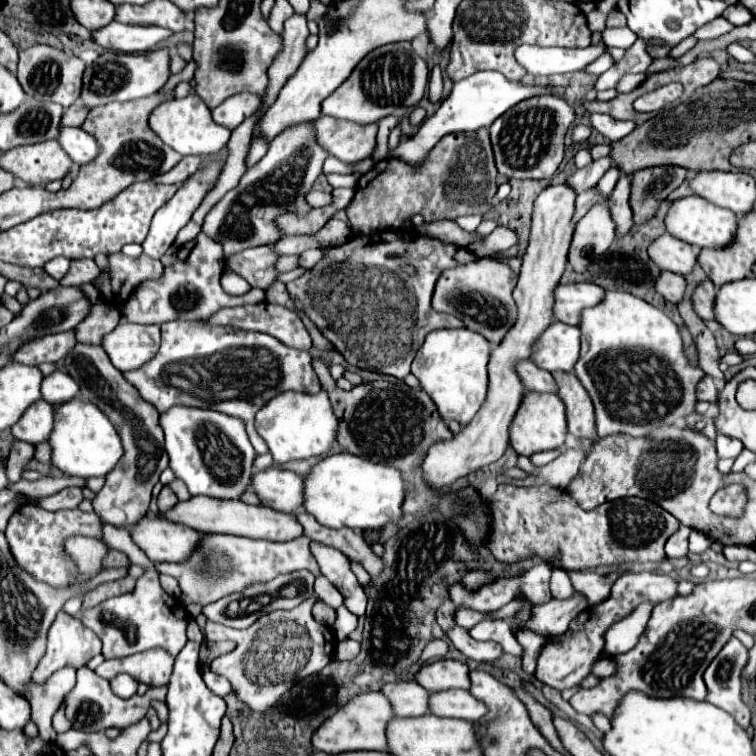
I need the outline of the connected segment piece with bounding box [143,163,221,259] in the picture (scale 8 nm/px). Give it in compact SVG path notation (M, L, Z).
M209 163L205 169L197 171L197 173L175 193L175 197L155 213L155 217L153 217L153 221L151 221L151 229L149 229L149 233L147 233L145 241L143 241L143 253L145 253L145 255L149 255L151 259L161 259L161 257L165 255L165 251L167 251L167 249L171 247L171 243L175 241L177 233L191 221L193 211L199 207L199 203L203 201L203 197L207 195L207 191L213 187L213 183L217 181L219 173L221 173L221 165Z

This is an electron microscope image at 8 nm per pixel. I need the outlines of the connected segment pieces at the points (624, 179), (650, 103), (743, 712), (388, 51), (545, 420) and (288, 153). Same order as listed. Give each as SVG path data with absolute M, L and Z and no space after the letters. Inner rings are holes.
M621 175L611 197L609 197L609 209L613 215L613 221L617 225L617 235L625 235L633 225L633 215L629 207L629 191L631 191L631 175Z
M669 83L669 85L663 85L659 89L651 91L651 97L639 97L639 99L635 99L633 105L635 105L637 111L659 111L667 103L675 101L681 93L683 93L683 85L681 83Z
M731 637L731 641L719 651L703 675L709 691L707 701L731 713L743 729L747 729L751 721L749 707L741 701L741 671L747 659L747 649L739 639Z
M409 41L389 43L383 47L377 47L369 55L361 59L361 63L353 69L347 81L341 83L339 89L335 89L323 103L321 113L331 115L337 119L349 119L357 121L361 125L377 123L379 119L405 111L413 105L417 105L425 93L429 79L427 63L413 51Z
M529 393L523 395L523 403L519 405L519 411L515 413L515 419L511 423L511 435L509 443L511 447L525 457L531 457L537 451L549 451L559 449L565 443L567 437L567 419L565 419L565 405L555 393Z
M299 123L299 127L287 127L269 144L268 151L255 167L251 167L239 187L229 191L205 217L203 233L223 245L225 257L231 257L247 247L271 245L281 239L275 225L277 215L283 211L297 211L305 215L311 207L305 203L305 195L313 181L321 175L327 151L311 139L311 123Z

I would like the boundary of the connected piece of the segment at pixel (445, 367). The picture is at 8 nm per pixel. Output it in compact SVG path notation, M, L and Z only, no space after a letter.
M465 327L461 329L437 329L425 337L425 343L417 351L411 373L417 377L421 389L433 399L437 411L445 421L459 421L467 425L487 393L487 363L489 363L489 341Z

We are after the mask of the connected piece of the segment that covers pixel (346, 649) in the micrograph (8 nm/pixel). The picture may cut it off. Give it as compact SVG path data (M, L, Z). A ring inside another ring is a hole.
M345 639L345 641L341 641L341 643L337 645L335 657L337 657L339 661L349 661L349 659L353 659L357 653L359 653L359 643L353 641L353 639Z

